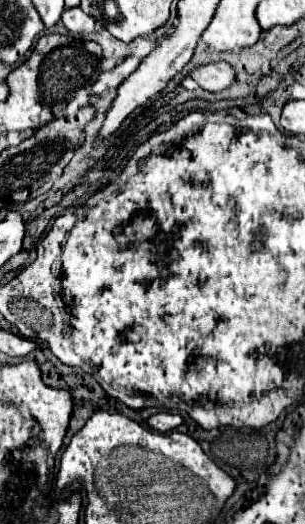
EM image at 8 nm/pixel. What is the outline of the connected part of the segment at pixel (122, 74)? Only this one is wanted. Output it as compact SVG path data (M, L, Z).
M130 56L130 58L126 58L122 64L118 64L114 70L110 70L110 72L104 72L104 74L100 74L100 78L96 80L96 84L92 86L92 94L102 94L102 92L106 92L108 88L112 88L112 86L120 86L136 68L138 68L138 64L142 62L142 56Z

